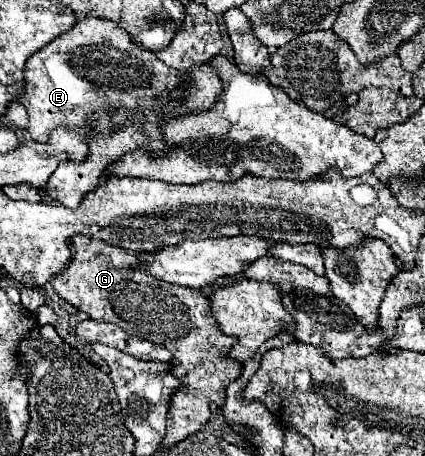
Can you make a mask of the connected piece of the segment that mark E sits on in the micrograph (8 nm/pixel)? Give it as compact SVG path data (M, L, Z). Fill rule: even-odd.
M102 18L78 20L72 30L28 58L24 72L26 94L20 102L30 116L30 136L36 142L48 142L50 132L56 128L88 130L88 158L84 158L84 162L62 162L62 168L56 168L44 192L52 200L74 210L86 194L108 178L108 166L118 162L124 154L146 150L152 158L164 156L168 142L162 134L162 114L174 112L182 116L190 112L206 112L222 92L222 80L210 64L190 68L190 88L186 88L186 78L186 72L170 70L170 66L160 62L154 52L134 46L134 40L124 30ZM178 86L186 88L182 104L172 100L172 92ZM118 110L126 110L134 116L148 110L148 114L114 130L112 114Z

